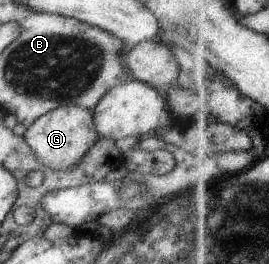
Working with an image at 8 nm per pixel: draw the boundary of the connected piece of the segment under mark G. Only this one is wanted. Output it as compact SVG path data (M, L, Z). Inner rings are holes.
M64 105L45 112L28 125L23 134L36 160L55 171L63 171L74 166L94 144L97 136L92 113L78 105Z

